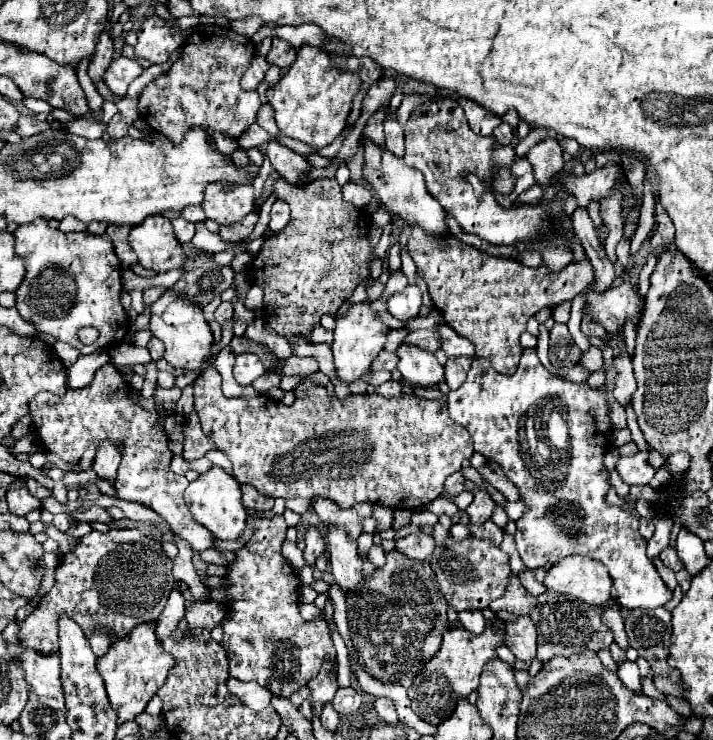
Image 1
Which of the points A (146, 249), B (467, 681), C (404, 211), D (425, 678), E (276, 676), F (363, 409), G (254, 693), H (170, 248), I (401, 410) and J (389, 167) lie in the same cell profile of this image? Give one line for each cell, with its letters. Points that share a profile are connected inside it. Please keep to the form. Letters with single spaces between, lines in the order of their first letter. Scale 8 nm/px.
A H
B D
C J
E
F I
G

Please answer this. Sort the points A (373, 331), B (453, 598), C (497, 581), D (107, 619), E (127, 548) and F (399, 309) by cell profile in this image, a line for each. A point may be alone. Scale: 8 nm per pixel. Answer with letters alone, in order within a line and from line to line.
A
B C
D E
F

